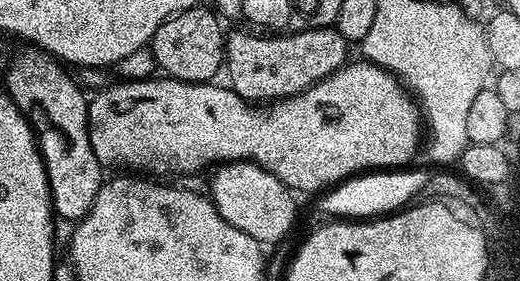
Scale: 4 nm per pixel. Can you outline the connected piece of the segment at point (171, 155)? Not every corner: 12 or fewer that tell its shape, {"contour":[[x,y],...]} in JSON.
{"contour":[[350,61],[291,98],[141,78],[89,98],[102,167],[253,162],[316,195],[405,168],[418,105]]}

